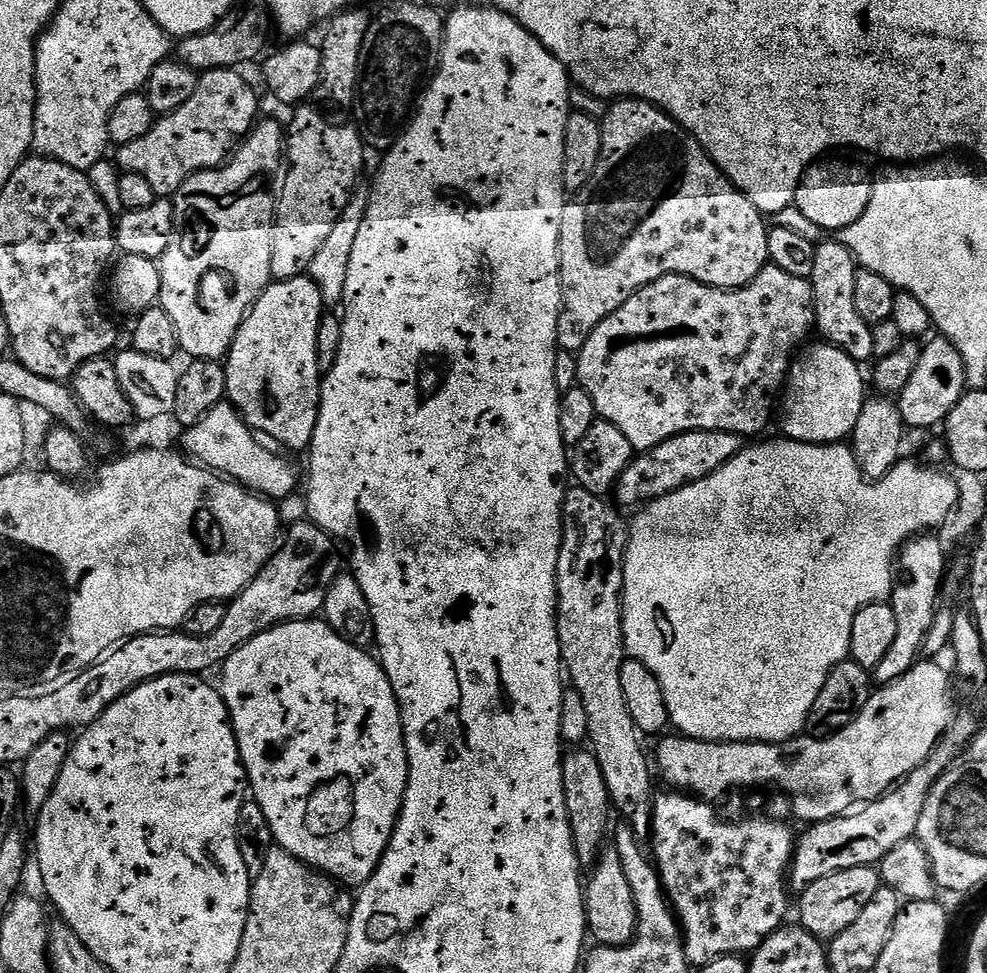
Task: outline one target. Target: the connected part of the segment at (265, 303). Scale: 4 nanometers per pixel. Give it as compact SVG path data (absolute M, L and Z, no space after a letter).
M305 274L269 284L242 322L226 357L227 399L244 417L244 423L261 437L273 436L288 448L307 449L312 443L314 426L320 413L322 373L318 366L318 330L326 315L322 290Z

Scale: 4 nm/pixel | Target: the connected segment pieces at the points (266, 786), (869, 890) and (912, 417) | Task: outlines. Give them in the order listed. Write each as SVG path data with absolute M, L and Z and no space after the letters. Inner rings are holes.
M323 619L289 620L286 624L275 624L265 632L259 632L254 638L250 638L250 642L234 650L234 654L230 654L230 658L224 661L219 673L221 676L218 691L224 697L228 716L232 719L232 729L244 763L246 784L250 789L251 799L256 800L258 806L262 806L266 822L270 822L273 841L308 867L323 872L325 876L332 877L344 886L363 886L380 865L384 851L392 841L392 833L396 830L408 785L408 751L404 745L404 723L400 717L400 704L390 686L390 678L384 673L383 664L370 653L371 651L359 648L339 636Z
M854 866L850 870L838 870L834 874L826 874L826 878L818 878L809 888L803 889L800 896L799 923L812 936L819 936L821 941L830 942L846 926L852 925L866 910L870 898L878 894L882 887L879 871L872 866Z
M943 338L929 339L920 349L918 366L911 376L910 382L898 393L900 413L905 425L912 428L932 428L943 425L950 410L963 398L966 391L964 383L968 380L968 372L964 369L965 353L959 352L950 341Z

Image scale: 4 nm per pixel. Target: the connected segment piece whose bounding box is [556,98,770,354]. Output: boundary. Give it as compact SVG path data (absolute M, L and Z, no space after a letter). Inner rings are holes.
M620 98L607 109L607 112L602 119L600 129L602 130L602 154L598 158L598 166L594 166L594 174L589 178L589 180L587 180L587 182L584 183L583 188L581 188L579 192L575 193L575 195L573 195L571 199L565 203L564 213L562 214L562 226L560 227L560 285L562 286L562 302L564 305L560 311L560 317L558 318L558 334L556 335L556 343L561 349L563 349L563 351L571 352L573 354L580 353L582 346L586 346L586 342L589 340L590 334L594 334L594 330L598 330L598 326L602 322L606 322L606 318L610 318L610 314L614 314L614 310L618 310L618 306L625 304L636 291L640 288L645 288L645 286L647 286L650 282L654 282L658 278L662 278L663 276L685 276L686 278L694 278L698 282L702 282L711 288L744 288L750 282L754 282L754 278L758 278L760 271L768 267L770 263L768 259L769 225L767 223L764 224L764 220L766 220L765 213L756 209L754 202L750 202L750 198L746 198L746 194L739 192L739 190L736 189L730 181L728 181L727 176L725 176L724 173L720 171L720 167L717 166L713 160L711 160L708 153L705 152L704 147L700 145L700 143L698 143L698 141L695 140L695 138L693 138L693 136L689 134L689 132L685 130L673 116L667 116L660 108L656 108L654 105L648 104L645 100Z

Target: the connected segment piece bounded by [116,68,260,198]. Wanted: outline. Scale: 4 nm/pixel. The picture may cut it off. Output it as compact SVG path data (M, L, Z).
M220 68L217 72L206 72L201 75L198 90L178 110L169 116L157 119L150 134L138 138L135 142L119 145L116 160L121 164L124 172L142 174L150 186L154 186L157 197L172 198L181 186L196 172L205 172L207 168L218 168L231 157L244 137L252 131L257 123L256 111L260 108L260 100L256 92L240 77L239 71L230 68Z

